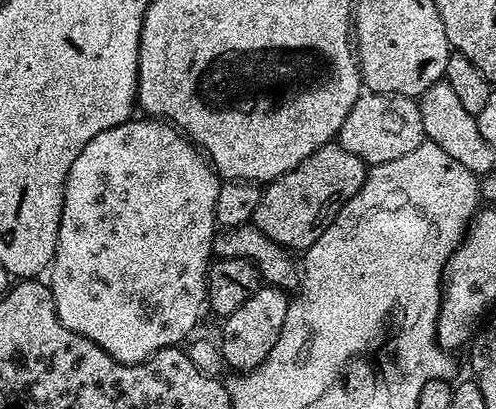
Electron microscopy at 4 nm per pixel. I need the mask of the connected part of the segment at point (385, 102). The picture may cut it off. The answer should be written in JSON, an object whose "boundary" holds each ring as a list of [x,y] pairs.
{"boundary":[[[362,93],[355,101],[355,105],[351,105],[351,113],[347,113],[347,119],[339,129],[336,142],[340,143],[343,149],[347,149],[347,153],[355,153],[355,157],[359,157],[367,165],[386,163],[395,161],[395,157],[404,157],[407,153],[411,153],[411,149],[419,149],[419,145],[426,142],[423,117],[417,105],[418,100],[407,95]]]}

